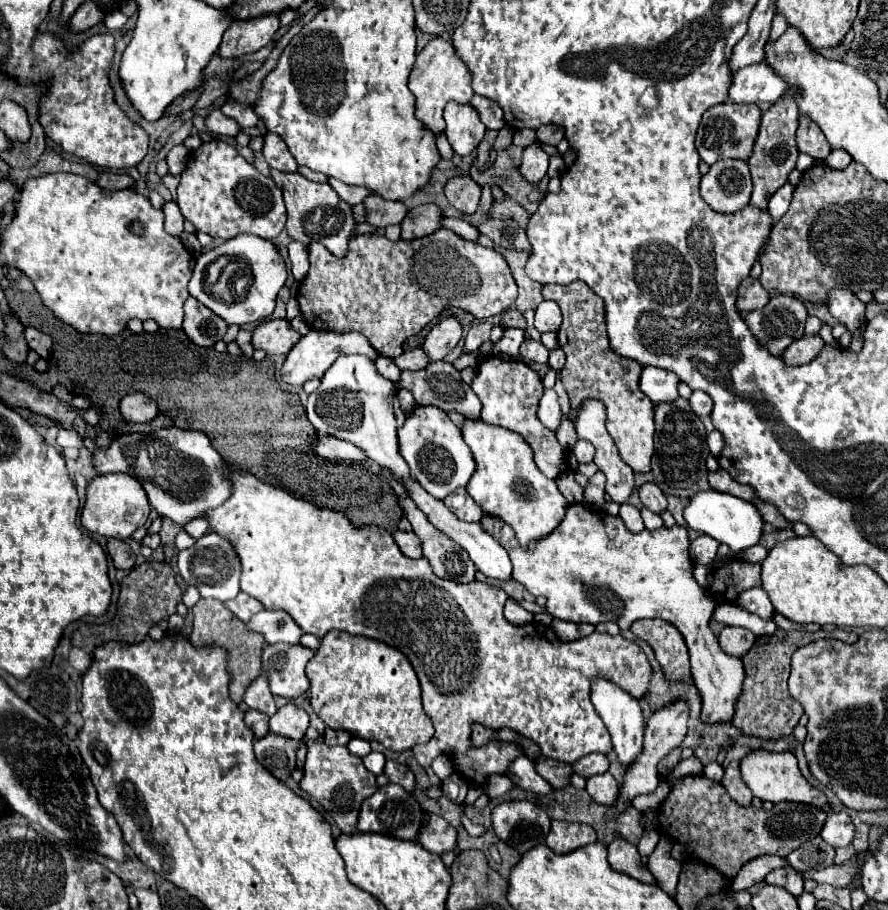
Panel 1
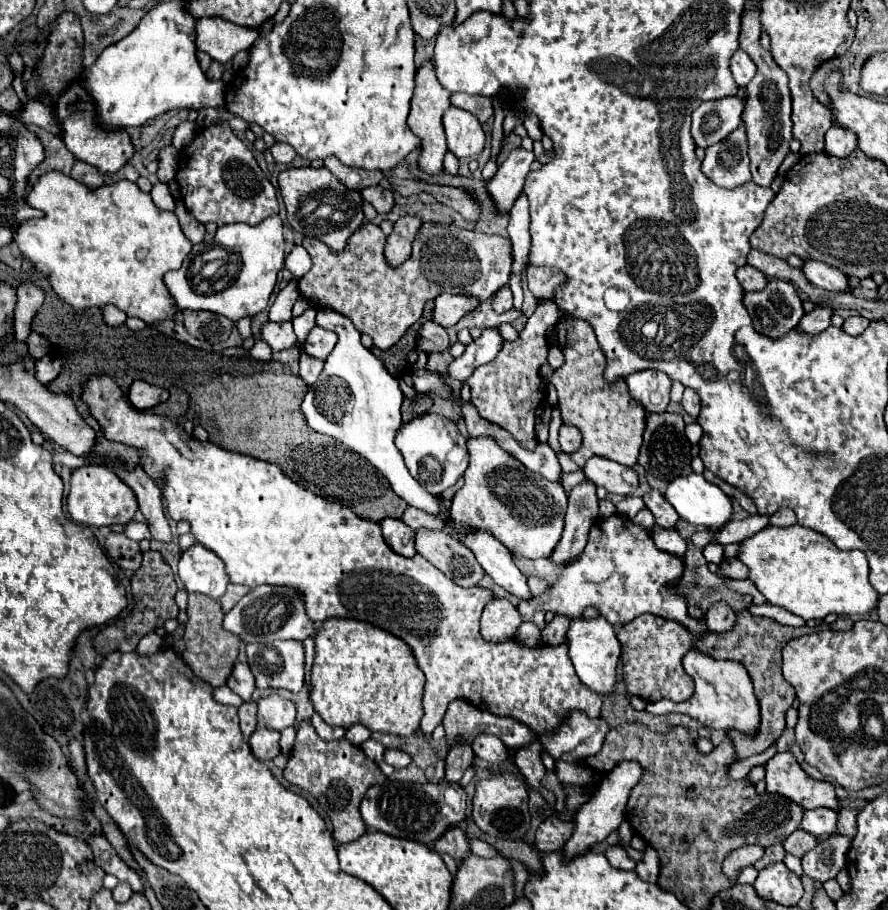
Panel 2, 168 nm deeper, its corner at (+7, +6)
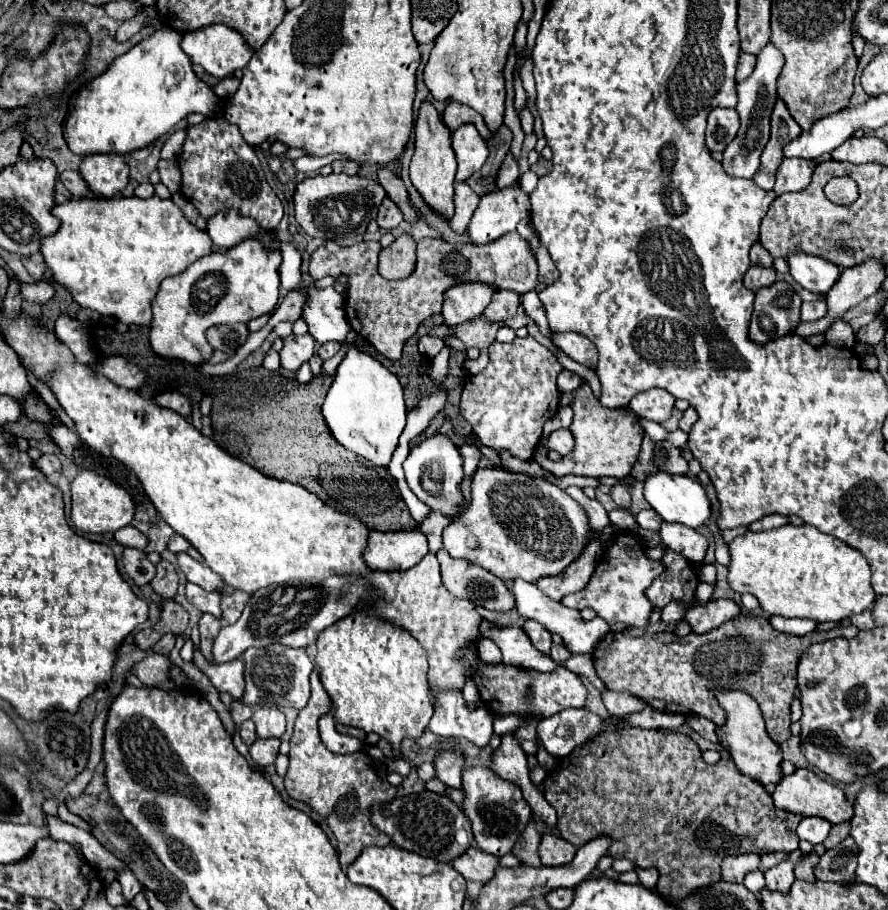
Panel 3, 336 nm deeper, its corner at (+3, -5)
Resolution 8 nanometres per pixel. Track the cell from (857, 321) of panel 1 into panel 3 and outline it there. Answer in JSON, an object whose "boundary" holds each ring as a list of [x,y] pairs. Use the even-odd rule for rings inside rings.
{"boundary":[[[792,254],[786,258],[790,266],[792,278],[806,290],[814,294],[826,294],[836,280],[840,278],[840,270],[822,258],[810,256],[810,254]]]}

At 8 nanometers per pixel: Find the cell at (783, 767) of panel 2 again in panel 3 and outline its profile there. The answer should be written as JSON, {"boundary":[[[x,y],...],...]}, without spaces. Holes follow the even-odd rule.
{"boundary":[[[798,768],[794,774],[784,776],[778,782],[776,792],[772,794],[772,800],[782,810],[788,810],[788,812],[794,812],[794,814],[800,814],[800,816],[820,816],[820,818],[828,820],[830,824],[842,824],[842,822],[846,822],[854,816],[852,802],[846,800],[842,788],[838,788],[832,782],[826,782],[826,780],[818,778],[808,768]]]}

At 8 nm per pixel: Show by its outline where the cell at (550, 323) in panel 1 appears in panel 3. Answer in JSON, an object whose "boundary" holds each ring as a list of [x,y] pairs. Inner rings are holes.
{"boundary":[[[516,338],[510,344],[492,342],[488,348],[490,364],[474,376],[468,376],[460,410],[472,424],[480,442],[496,452],[508,450],[522,460],[530,460],[542,436],[542,426],[552,418],[560,404],[556,376],[562,370],[556,356],[536,338]]]}

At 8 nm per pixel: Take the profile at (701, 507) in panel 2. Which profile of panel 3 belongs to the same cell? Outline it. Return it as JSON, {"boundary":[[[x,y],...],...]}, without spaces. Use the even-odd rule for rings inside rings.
{"boundary":[[[654,472],[646,478],[644,498],[666,522],[680,522],[694,530],[700,526],[706,526],[706,522],[712,516],[706,490],[702,488],[702,484],[696,478],[690,478],[690,476],[672,476],[668,472]]]}

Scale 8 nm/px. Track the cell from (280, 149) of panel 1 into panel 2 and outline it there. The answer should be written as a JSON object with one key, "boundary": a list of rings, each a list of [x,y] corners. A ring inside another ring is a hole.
{"boundary":[[[276,143],[272,149],[270,149],[272,157],[276,159],[276,163],[292,163],[292,159],[296,157],[296,151],[292,145],[286,145],[286,143]]]}

